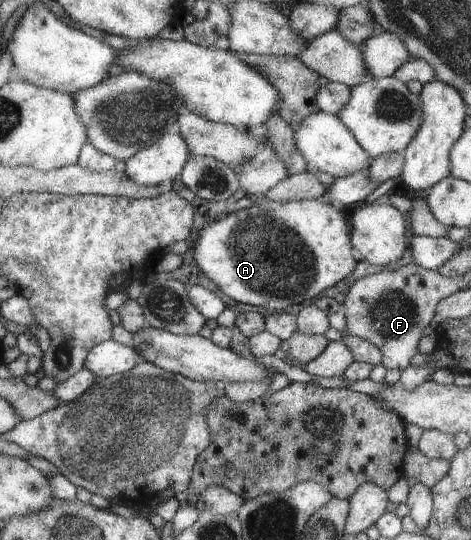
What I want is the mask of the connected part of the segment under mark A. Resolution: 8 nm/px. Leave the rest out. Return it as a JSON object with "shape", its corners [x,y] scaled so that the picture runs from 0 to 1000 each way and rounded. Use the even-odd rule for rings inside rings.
{"shape":[[[558,370],[550,376],[527,376],[512,380],[512,385],[503,385],[499,391],[490,389],[482,400],[469,404],[469,407],[435,415],[423,430],[423,441],[414,448],[414,467],[410,478],[414,485],[423,489],[431,507],[439,507],[452,522],[459,526],[459,533],[465,533],[476,544],[512,559],[516,563],[533,563],[535,567],[556,567],[556,570],[573,570],[582,576],[601,574],[618,563],[633,563],[656,552],[673,554],[675,544],[694,537],[715,526],[722,519],[728,519],[739,507],[749,504],[754,496],[754,478],[745,470],[745,452],[741,452],[741,433],[737,433],[737,411],[732,411],[732,400],[724,396],[720,385],[711,385],[699,376],[688,376],[682,370],[637,370],[637,372],[609,372],[597,374],[588,370]]]}

